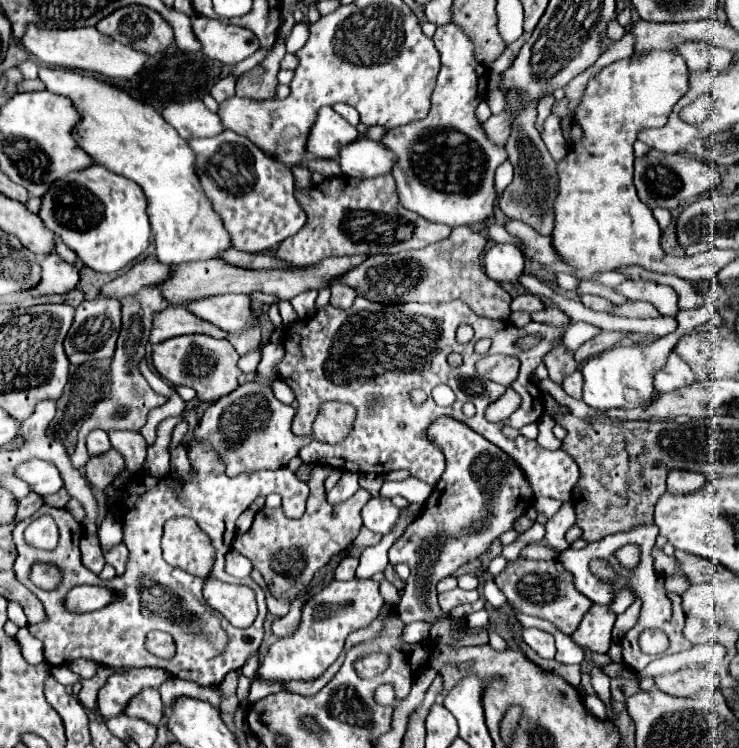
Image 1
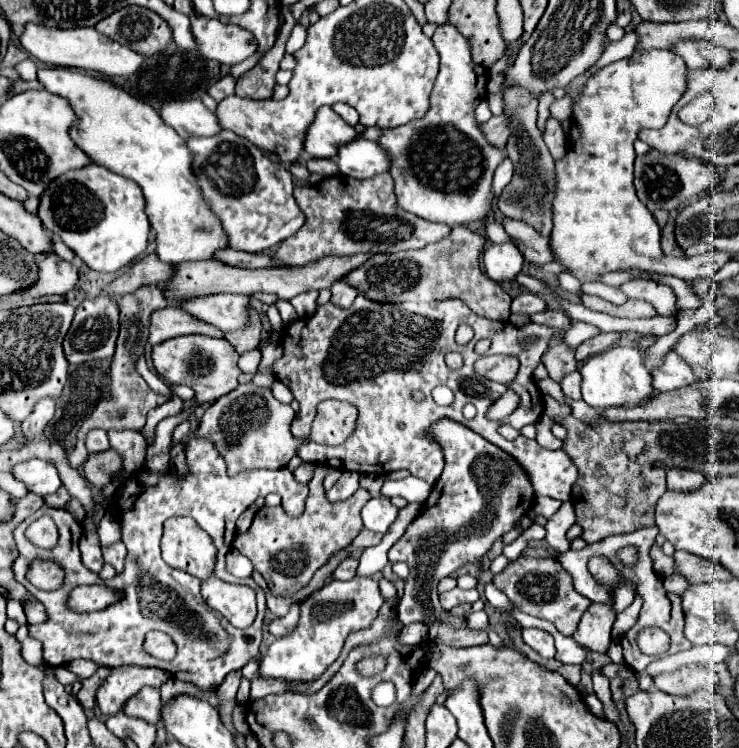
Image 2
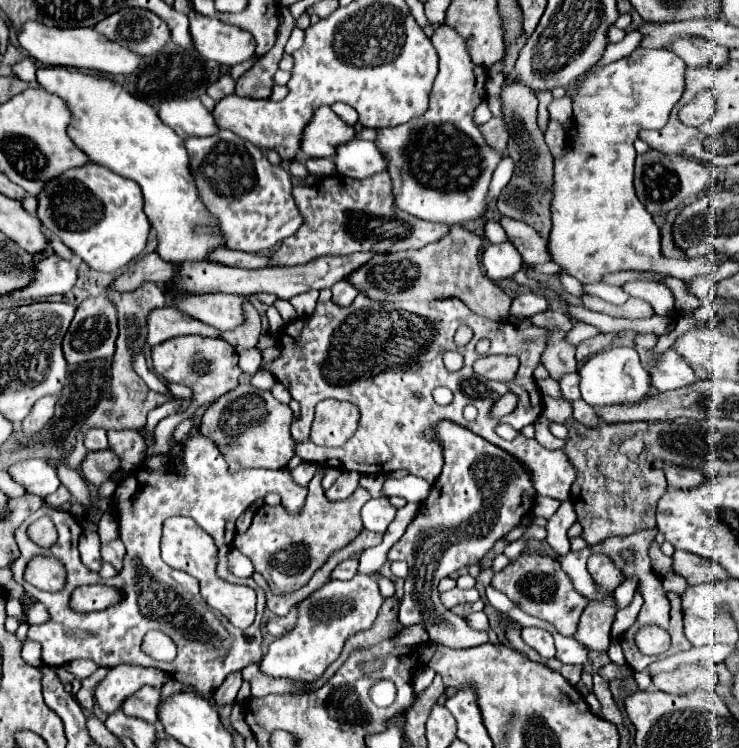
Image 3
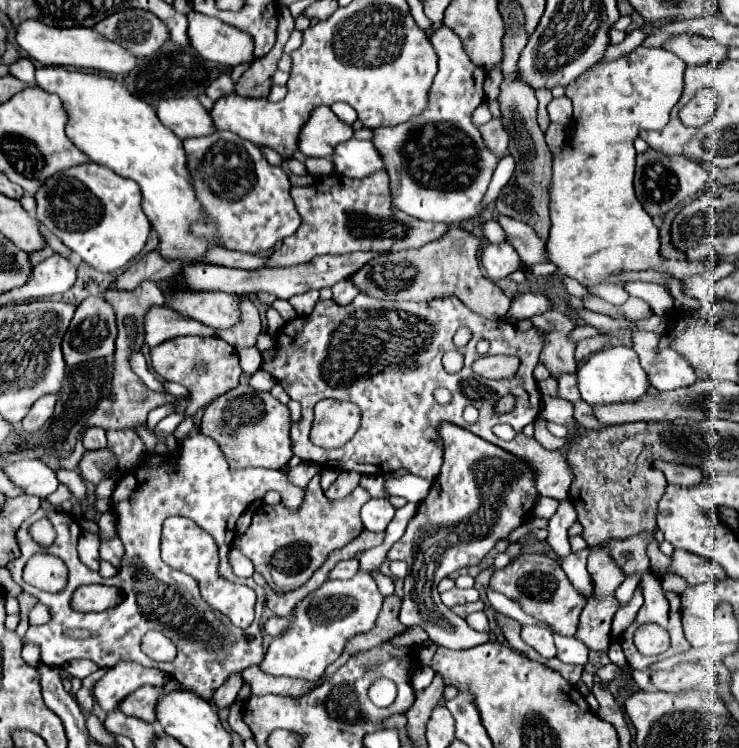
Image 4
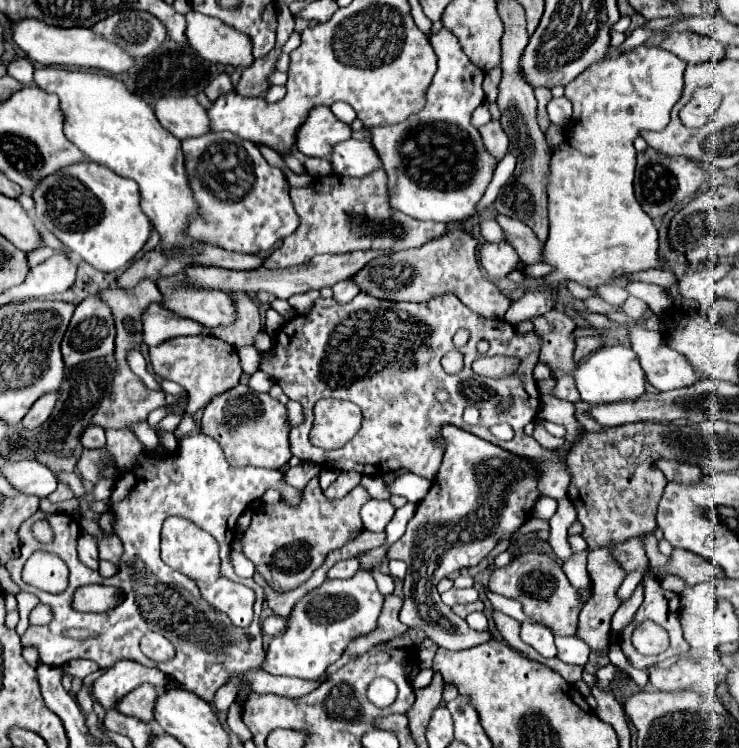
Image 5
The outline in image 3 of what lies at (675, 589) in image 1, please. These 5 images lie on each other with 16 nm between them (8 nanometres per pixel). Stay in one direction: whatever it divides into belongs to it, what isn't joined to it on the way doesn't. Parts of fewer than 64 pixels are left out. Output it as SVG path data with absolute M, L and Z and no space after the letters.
M676 573L667 575L663 580L663 588L666 592L674 592L681 595L686 590L687 586L687 581Z

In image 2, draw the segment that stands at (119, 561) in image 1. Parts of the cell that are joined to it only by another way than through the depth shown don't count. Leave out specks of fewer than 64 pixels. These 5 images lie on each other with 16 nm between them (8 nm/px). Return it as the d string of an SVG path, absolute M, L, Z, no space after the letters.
M122 542L112 544L112 546L108 546L108 548L102 548L104 560L106 560L108 564L112 564L112 566L116 568L118 574L124 572L124 560L126 560L126 554L128 554L128 552L126 552L126 546L124 546Z

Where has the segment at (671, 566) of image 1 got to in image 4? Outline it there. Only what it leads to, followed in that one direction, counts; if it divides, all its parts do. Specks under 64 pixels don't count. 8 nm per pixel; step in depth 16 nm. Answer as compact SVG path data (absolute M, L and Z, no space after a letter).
M652 538L652 544L648 546L648 556L650 556L650 562L652 562L652 570L662 572L662 574L668 572L668 568L670 568L670 558L660 552L658 542L656 542L654 538Z

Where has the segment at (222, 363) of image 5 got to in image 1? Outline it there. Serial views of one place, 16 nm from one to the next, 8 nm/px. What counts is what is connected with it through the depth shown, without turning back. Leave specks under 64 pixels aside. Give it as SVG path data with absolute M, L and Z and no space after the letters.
M204 334L176 336L152 346L152 360L156 370L174 386L194 388L198 398L204 402L214 402L238 388L238 376L242 374L242 370L236 366L238 358L240 356L234 352L228 340L216 340Z

